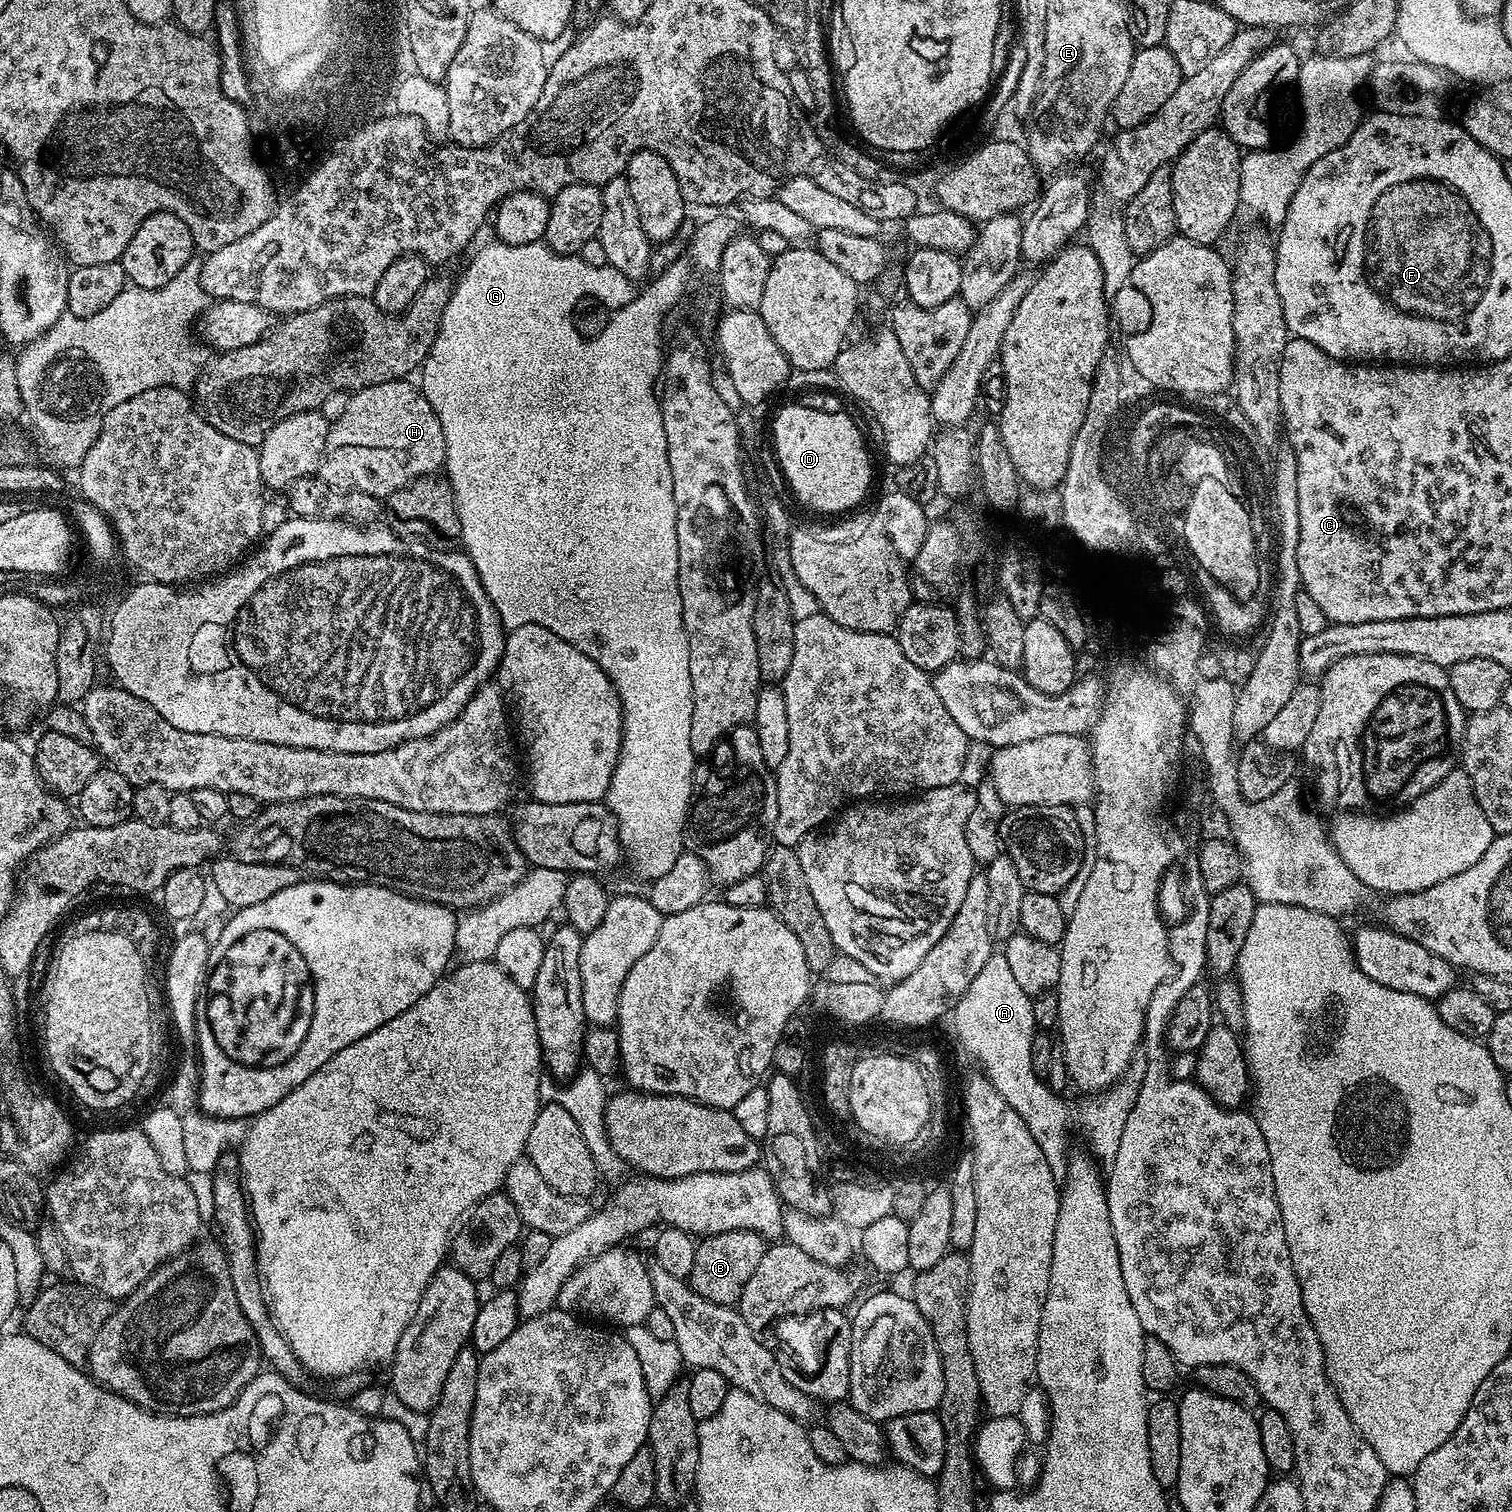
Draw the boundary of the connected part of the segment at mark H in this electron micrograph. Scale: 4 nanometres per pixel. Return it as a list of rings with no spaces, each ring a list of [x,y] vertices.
[[[388,381],[378,386],[363,388],[361,392],[351,393],[350,406],[346,406],[346,414],[331,421],[326,438],[326,450],[318,474],[335,488],[364,492],[370,498],[387,498],[421,476],[439,473],[445,467],[447,458],[442,422],[423,391],[412,382],[404,387],[400,381]]]

